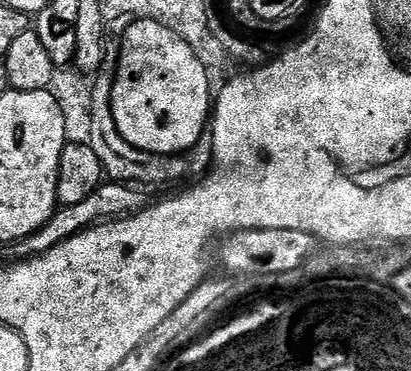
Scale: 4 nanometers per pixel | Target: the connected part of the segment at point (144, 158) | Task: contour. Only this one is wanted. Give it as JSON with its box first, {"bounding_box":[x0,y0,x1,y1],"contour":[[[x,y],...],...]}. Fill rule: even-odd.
{"bounding_box":[90,30,214,186],"contour":[[[114,30],[107,31],[104,42],[104,62],[100,62],[92,80],[92,127],[90,129],[90,143],[95,145],[105,177],[113,183],[140,186],[147,186],[146,184],[162,186],[182,182],[195,175],[199,178],[203,177],[213,167],[214,136],[211,131],[203,132],[196,146],[190,148],[189,152],[173,156],[158,156],[150,152],[141,152],[131,146],[120,134],[116,126],[116,118],[112,114],[110,96],[114,93],[114,76],[118,72],[118,55],[121,53],[122,36],[114,33]]]}

